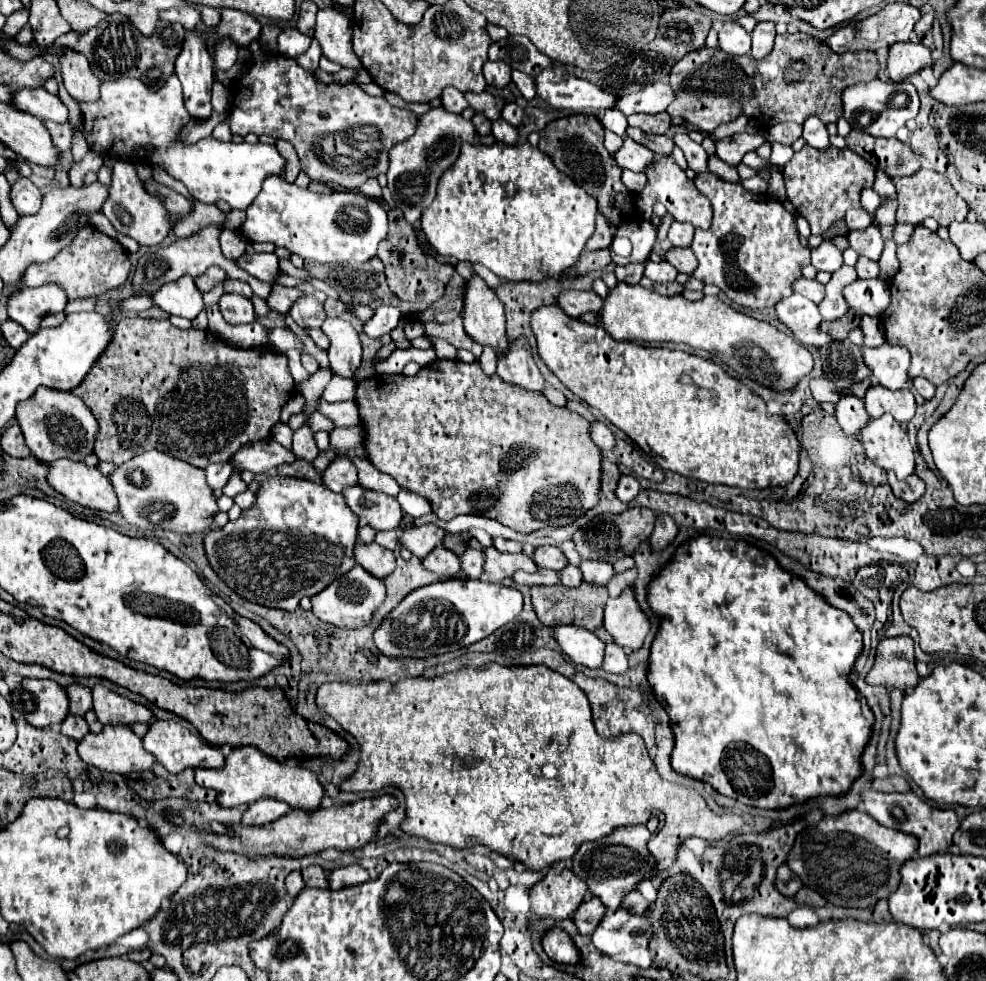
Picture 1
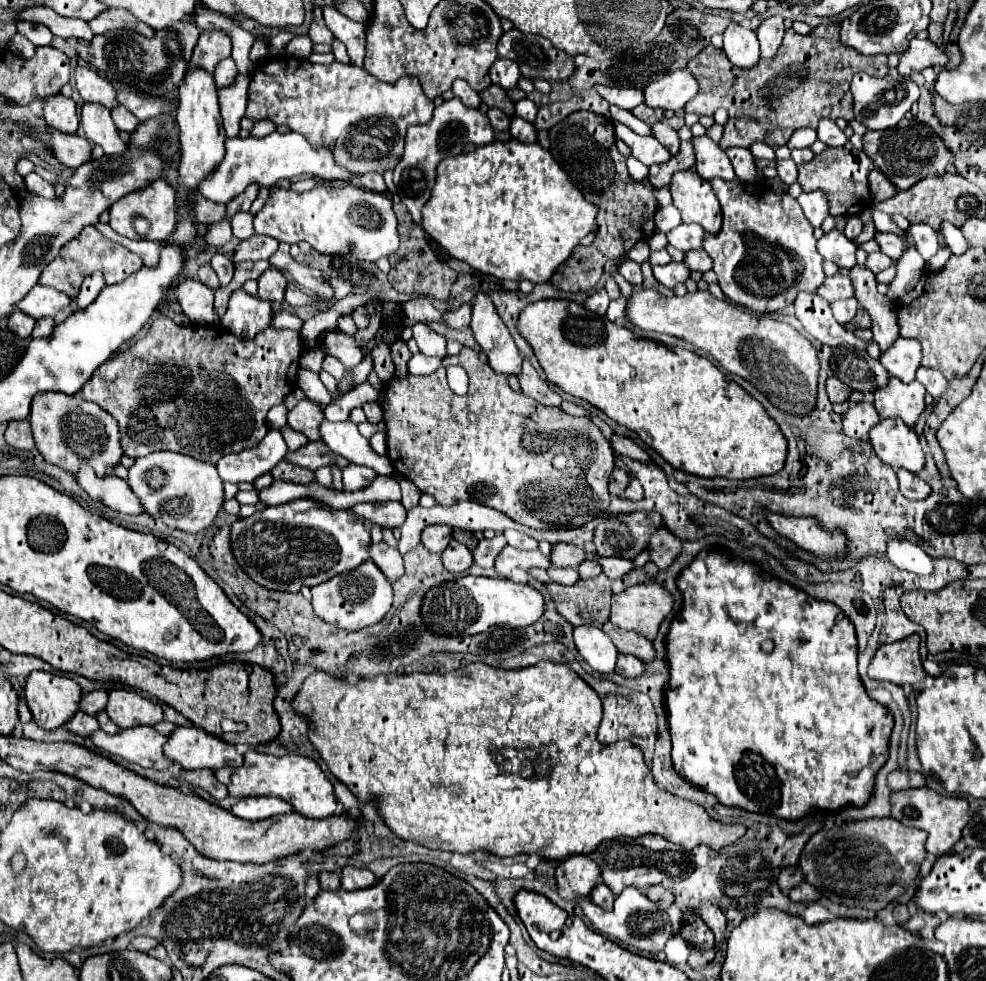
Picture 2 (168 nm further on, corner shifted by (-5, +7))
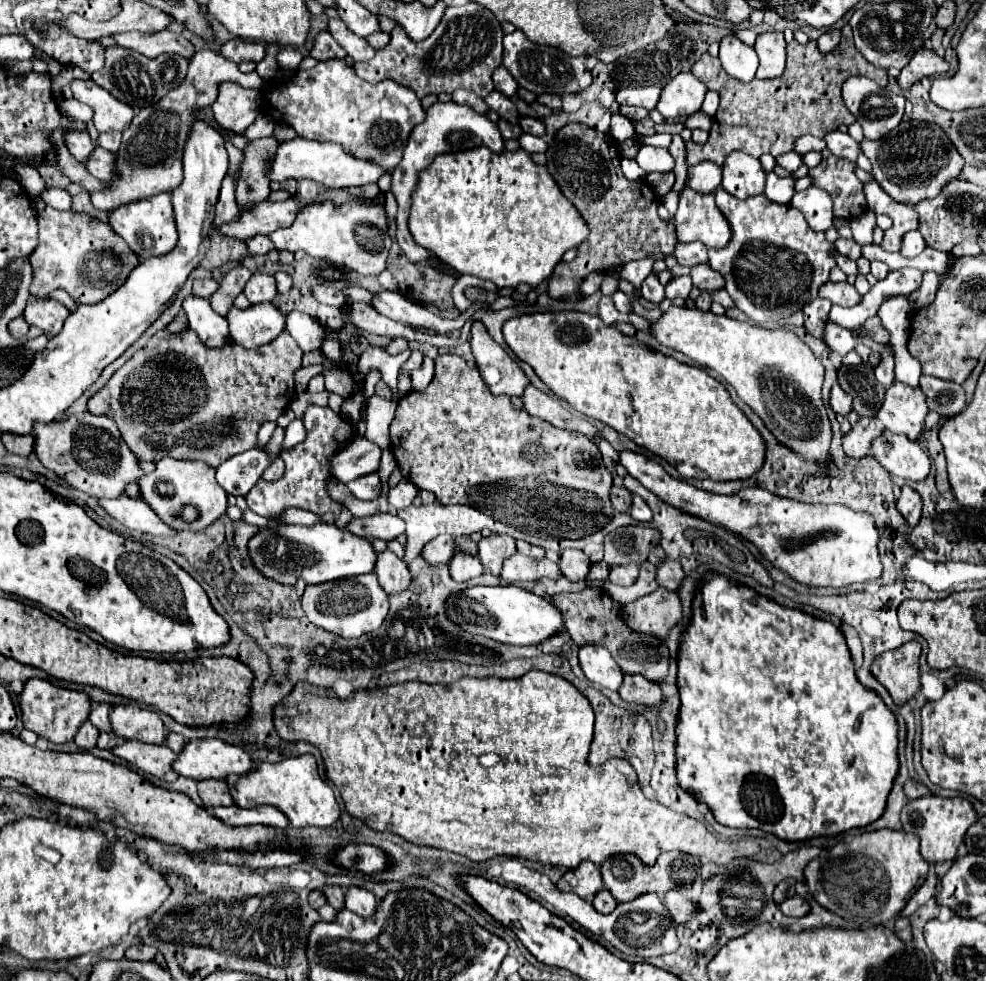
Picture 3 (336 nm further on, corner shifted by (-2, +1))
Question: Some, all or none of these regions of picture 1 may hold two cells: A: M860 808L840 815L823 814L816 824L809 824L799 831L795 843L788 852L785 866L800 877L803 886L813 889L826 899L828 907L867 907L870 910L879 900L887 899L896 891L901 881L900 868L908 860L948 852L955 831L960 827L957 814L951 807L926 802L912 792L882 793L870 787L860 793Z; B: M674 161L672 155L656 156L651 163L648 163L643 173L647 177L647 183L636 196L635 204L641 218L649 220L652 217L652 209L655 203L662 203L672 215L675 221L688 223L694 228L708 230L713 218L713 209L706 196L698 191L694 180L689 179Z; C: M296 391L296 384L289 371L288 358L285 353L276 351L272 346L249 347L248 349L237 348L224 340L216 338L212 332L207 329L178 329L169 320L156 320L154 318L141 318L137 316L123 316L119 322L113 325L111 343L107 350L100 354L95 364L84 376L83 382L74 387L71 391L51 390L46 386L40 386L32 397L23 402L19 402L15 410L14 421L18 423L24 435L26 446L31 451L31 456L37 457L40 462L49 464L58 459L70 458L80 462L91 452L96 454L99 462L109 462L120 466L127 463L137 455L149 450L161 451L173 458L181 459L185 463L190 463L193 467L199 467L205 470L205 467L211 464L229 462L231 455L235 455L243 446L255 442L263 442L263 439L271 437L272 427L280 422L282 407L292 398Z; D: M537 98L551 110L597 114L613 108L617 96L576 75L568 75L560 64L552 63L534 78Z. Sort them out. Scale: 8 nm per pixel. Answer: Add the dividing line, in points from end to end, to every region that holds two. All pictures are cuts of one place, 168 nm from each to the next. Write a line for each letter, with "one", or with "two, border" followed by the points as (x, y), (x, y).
A: two, border (859, 808), (862, 808), (885, 826), (912, 834), (918, 843), (916, 856)
B: one
C: two, border (70, 391), (85, 404), (97, 423), (98, 430), (94, 436), (93, 451)
D: one

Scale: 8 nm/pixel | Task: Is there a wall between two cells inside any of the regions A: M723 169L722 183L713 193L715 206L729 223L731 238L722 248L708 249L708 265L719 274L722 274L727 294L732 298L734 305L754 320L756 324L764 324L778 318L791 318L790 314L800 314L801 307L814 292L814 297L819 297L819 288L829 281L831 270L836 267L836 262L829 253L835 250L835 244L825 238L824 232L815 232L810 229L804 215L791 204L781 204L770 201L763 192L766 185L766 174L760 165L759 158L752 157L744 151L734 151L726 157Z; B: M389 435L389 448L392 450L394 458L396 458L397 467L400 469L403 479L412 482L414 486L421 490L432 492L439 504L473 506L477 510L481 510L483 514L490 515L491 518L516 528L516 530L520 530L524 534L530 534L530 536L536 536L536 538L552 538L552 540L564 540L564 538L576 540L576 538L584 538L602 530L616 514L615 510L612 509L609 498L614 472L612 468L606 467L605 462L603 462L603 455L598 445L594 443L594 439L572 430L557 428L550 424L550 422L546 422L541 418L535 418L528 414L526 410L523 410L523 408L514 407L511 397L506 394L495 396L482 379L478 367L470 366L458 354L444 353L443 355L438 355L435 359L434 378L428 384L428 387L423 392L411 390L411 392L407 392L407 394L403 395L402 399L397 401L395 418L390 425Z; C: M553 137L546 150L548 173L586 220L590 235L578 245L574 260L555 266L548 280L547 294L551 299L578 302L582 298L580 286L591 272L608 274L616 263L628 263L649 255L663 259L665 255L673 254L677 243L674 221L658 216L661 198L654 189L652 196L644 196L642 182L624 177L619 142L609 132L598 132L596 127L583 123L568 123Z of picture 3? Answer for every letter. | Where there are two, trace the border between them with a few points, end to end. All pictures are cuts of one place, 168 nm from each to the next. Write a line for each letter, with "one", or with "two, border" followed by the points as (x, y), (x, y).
A: two, border (721, 185), (727, 193), (736, 197), (747, 198), (762, 194)
B: one
C: one

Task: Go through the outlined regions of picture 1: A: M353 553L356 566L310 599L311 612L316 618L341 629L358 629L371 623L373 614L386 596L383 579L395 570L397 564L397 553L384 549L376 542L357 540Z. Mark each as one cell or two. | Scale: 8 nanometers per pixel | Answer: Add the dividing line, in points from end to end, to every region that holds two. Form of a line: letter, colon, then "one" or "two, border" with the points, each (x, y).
A: two, border (356, 564), (358, 563), (365, 570), (382, 580)

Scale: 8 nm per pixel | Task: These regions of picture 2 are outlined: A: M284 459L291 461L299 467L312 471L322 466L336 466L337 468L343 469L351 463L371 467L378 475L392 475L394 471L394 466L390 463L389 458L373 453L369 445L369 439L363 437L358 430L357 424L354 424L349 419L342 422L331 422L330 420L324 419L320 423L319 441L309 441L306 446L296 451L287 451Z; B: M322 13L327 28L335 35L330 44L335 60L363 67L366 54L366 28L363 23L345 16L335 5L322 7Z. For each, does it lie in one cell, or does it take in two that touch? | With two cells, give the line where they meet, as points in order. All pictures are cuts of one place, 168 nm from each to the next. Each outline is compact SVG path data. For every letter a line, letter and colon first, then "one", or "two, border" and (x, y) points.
A: two, border (319, 439), (324, 441), (335, 452), (340, 453), (352, 462)
B: two, border (335, 38), (343, 44), (350, 62)

